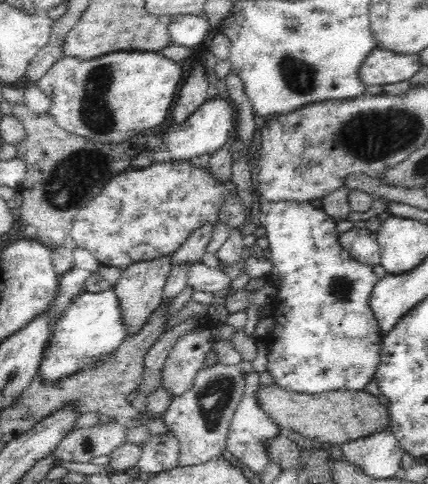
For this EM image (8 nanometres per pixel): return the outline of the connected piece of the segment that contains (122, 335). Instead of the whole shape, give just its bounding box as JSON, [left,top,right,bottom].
[39,289,126,383]

